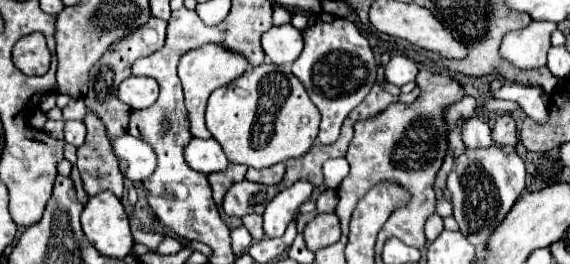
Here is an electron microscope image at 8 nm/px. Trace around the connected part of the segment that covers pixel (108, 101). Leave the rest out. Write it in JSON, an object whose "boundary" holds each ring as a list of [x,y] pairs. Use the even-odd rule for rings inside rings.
{"boundary":[[[150,18],[144,26],[140,26],[140,30],[136,28],[134,32],[130,32],[128,36],[124,36],[122,40],[114,42],[106,52],[104,56],[90,68],[90,90],[88,94],[84,96],[84,104],[88,110],[92,110],[94,114],[100,116],[100,120],[104,122],[106,126],[106,132],[108,136],[116,136],[116,134],[126,134],[128,130],[128,116],[130,116],[130,108],[124,106],[118,96],[116,96],[116,90],[120,86],[120,82],[124,78],[130,76],[130,68],[134,64],[136,58],[142,58],[142,56],[150,56],[152,52],[156,52],[162,44],[164,44],[164,36],[166,36],[166,22],[164,20],[158,20],[158,18]]]}

